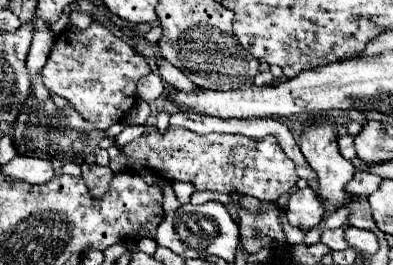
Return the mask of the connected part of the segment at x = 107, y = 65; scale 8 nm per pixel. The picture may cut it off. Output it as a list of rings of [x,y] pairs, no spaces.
[[[92,22],[88,30],[64,30],[42,68],[42,78],[52,94],[66,98],[90,124],[106,130],[136,104],[136,82],[148,72],[150,66],[144,56],[136,54],[126,40],[112,36],[100,22]]]

